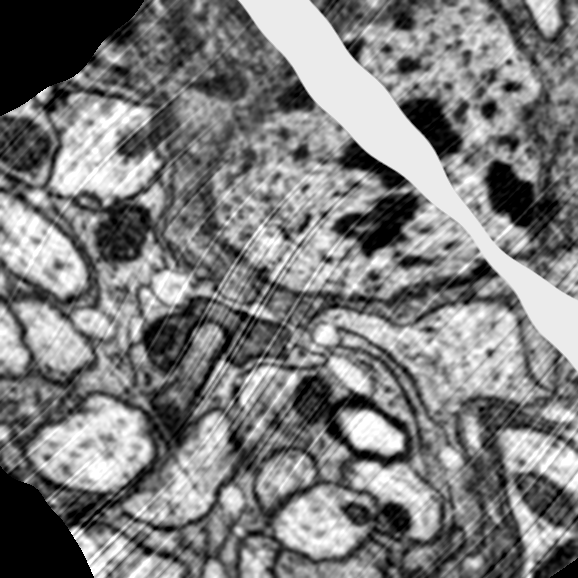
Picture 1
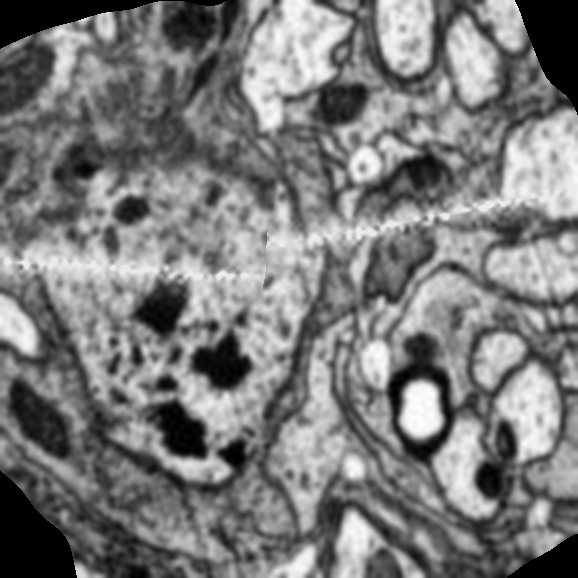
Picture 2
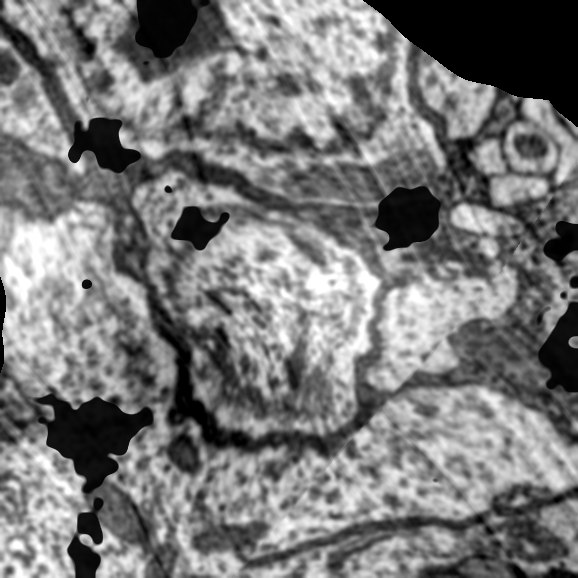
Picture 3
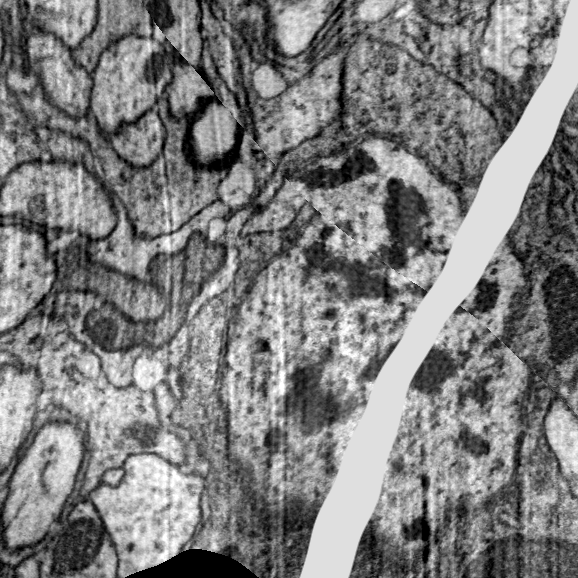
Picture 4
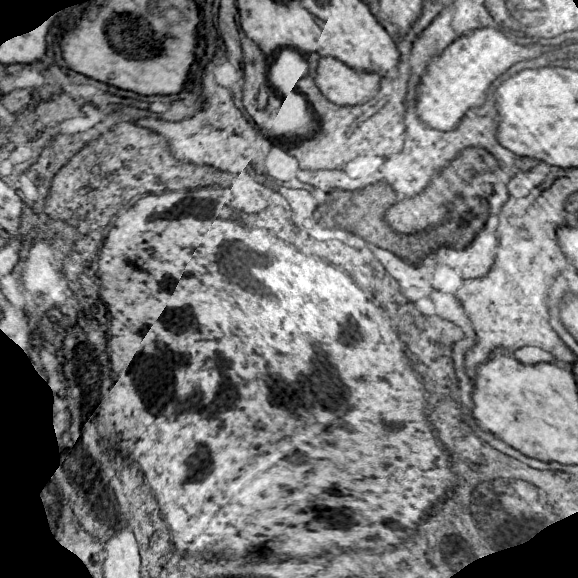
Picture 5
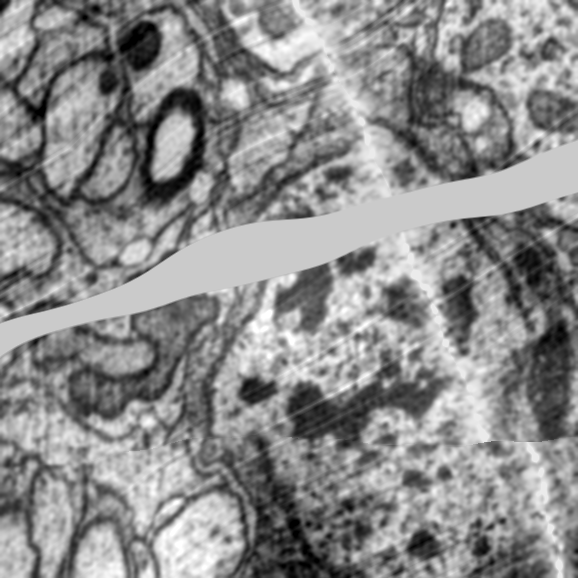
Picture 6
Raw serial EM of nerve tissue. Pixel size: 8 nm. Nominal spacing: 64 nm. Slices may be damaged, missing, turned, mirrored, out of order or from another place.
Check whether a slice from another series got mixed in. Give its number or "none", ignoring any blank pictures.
3

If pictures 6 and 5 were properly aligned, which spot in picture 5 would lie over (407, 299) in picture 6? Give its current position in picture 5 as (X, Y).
(180, 322)

